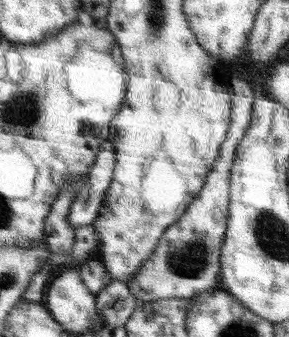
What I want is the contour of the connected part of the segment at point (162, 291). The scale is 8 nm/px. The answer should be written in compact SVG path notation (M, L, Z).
M240 76L232 77L228 85L231 99L231 120L228 135L220 146L220 153L213 163L213 169L208 173L202 193L198 192L198 201L186 208L186 217L177 224L170 225L154 255L141 265L136 277L128 281L128 290L140 304L174 298L192 298L201 292L216 288L220 275L220 253L226 236L229 206L229 179L231 167L235 162L236 152L239 150L240 140L249 128L255 90Z

